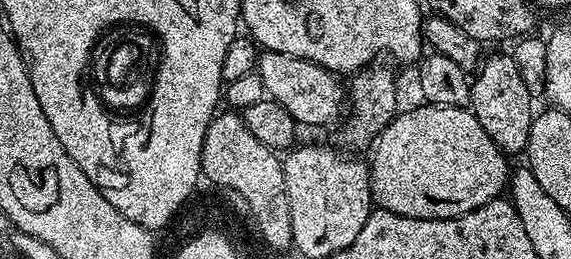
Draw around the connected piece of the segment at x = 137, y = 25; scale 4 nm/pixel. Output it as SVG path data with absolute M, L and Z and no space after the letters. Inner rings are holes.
M109 19L109 23L101 23L89 35L89 51L85 51L85 67L81 67L81 87L93 95L93 103L101 107L101 115L109 123L133 123L133 127L141 127L141 119L149 119L149 111L153 111L161 67L165 67L165 35L153 23L145 23L145 19Z

